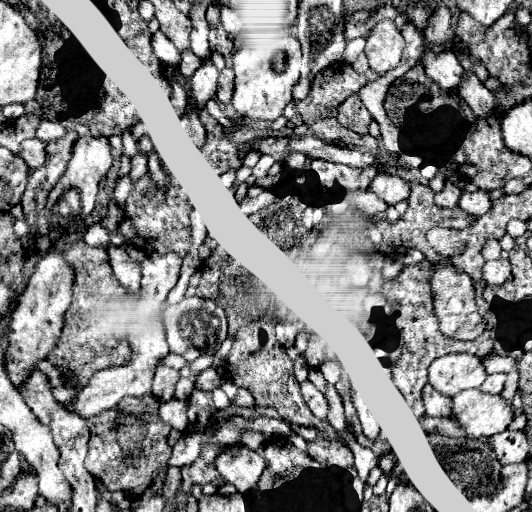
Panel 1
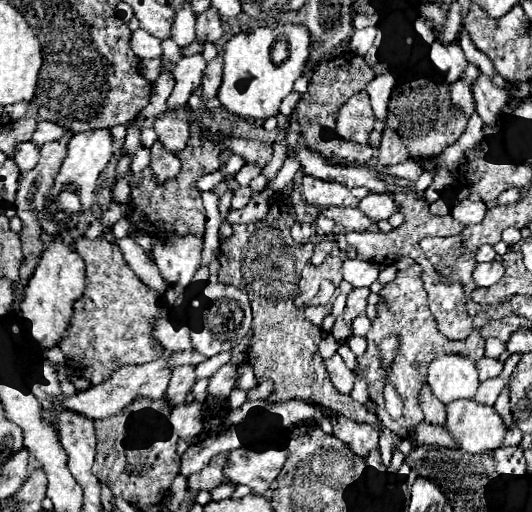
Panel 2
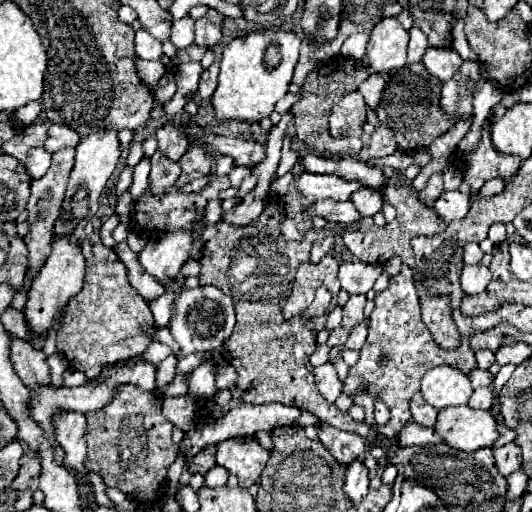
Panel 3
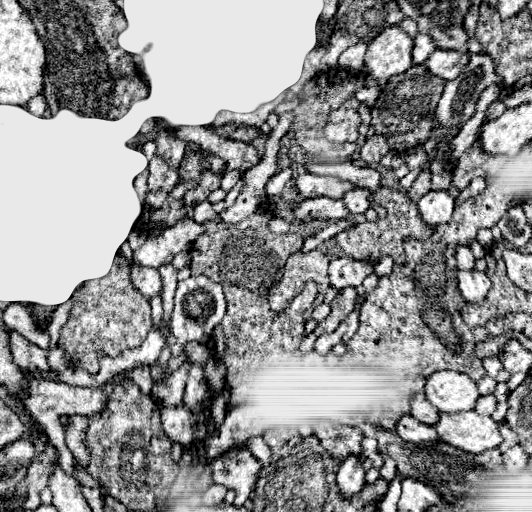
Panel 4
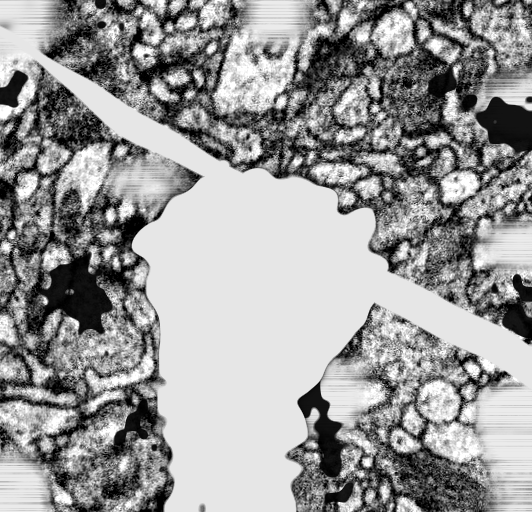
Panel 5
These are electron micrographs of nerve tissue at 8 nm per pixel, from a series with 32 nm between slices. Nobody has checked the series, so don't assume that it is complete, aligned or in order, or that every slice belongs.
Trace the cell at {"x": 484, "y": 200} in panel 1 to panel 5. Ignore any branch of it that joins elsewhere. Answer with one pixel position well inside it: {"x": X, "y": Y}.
{"x": 459, "y": 186}

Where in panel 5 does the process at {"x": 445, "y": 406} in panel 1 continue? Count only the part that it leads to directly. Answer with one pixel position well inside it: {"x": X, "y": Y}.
{"x": 414, "y": 423}

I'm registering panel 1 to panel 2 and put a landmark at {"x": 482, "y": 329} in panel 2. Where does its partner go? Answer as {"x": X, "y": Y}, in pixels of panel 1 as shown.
{"x": 489, "y": 329}

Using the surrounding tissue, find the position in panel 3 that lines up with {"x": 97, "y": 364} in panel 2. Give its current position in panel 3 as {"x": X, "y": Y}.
{"x": 89, "y": 359}

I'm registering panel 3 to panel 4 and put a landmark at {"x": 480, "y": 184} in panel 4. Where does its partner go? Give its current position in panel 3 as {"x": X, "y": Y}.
{"x": 496, "y": 185}

